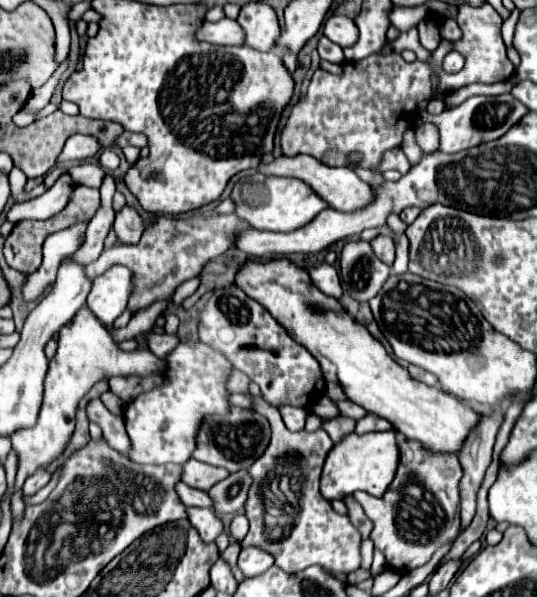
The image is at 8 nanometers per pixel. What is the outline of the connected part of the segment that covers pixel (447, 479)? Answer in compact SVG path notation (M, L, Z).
M415 441L399 443L399 467L395 479L381 497L355 493L355 499L373 521L371 541L379 549L387 565L401 573L425 565L435 549L445 541L451 541L459 533L459 481L463 469L453 453L427 453Z

